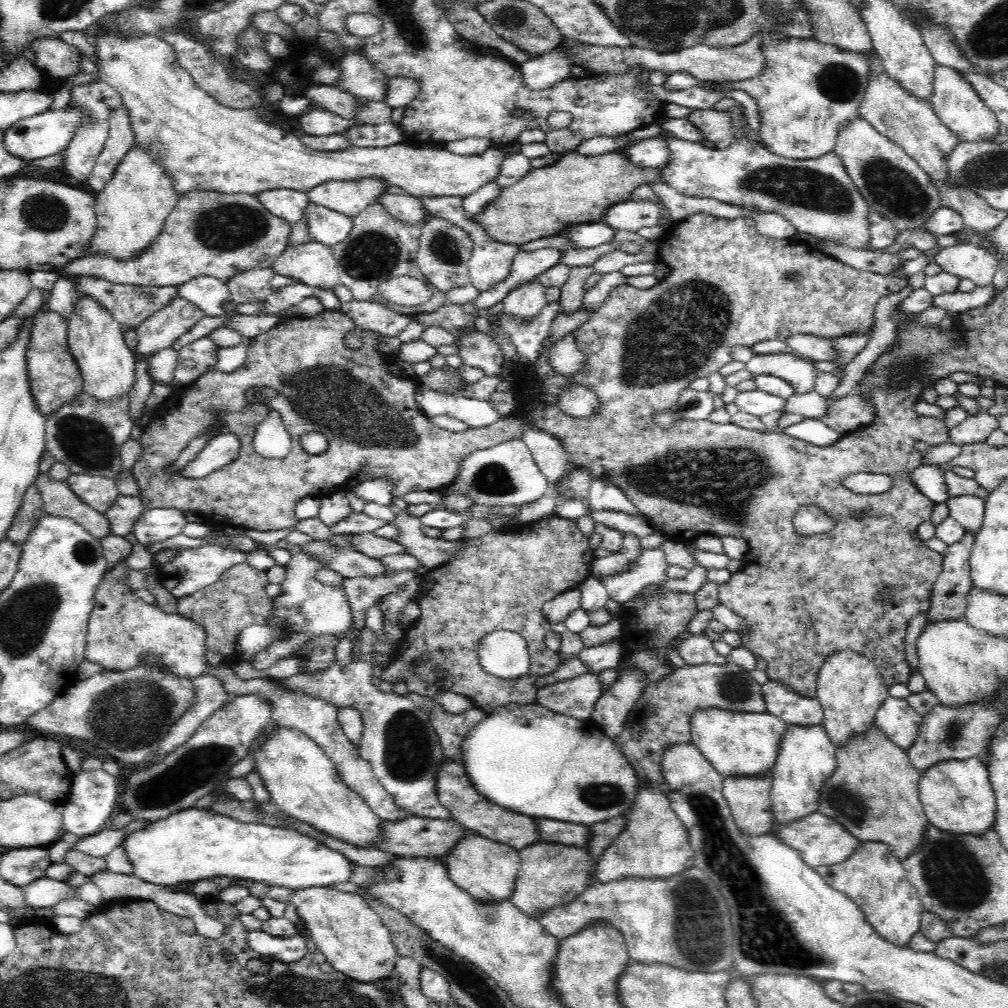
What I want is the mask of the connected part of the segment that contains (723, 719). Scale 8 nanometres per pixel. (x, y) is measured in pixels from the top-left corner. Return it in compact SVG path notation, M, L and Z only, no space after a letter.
M717 706L696 708L690 716L691 741L701 750L710 764L724 776L755 776L771 773L776 762L780 738L786 723L770 713L750 713L726 710Z

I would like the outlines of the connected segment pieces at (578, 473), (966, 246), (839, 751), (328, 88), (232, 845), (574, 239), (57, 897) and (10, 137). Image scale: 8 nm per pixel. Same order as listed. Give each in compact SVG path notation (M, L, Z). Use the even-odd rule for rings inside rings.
M572 468L566 476L550 485L549 492L556 494L558 499L584 504L587 509L586 516L592 519L589 494L592 480L594 476L589 468Z
M973 242L948 246L932 257L942 271L961 279L968 278L976 287L990 285L998 268L998 258L988 249L976 246Z
M872 724L868 730L850 736L846 743L838 744L835 755L836 770L822 784L816 810L840 823L861 841L885 842L896 856L904 860L924 840L924 832L929 824L924 807L918 799L918 784L922 773L911 763L907 750L894 744L880 727Z
M332 85L312 86L304 92L303 96L310 101L316 101L316 106L327 108L344 118L352 118L356 112L356 105L359 104L358 97L341 92Z
M194 807L140 825L122 845L138 878L166 886L210 876L256 880L286 889L332 886L350 882L354 866L345 854L313 836L267 824L240 822Z
M590 222L582 224L566 224L554 235L562 235L572 245L582 248L594 248L600 244L606 244L614 238L614 229L604 222Z
M42 876L24 884L20 889L22 889L22 901L36 909L56 906L67 894L66 891L68 891L69 886L64 881Z
M68 104L66 108L50 107L40 114L34 114L34 116L14 122L10 128L5 130L3 144L12 155L26 159L26 161L46 158L63 153L72 140L73 134L76 134L76 129L84 123L91 123L96 119L93 118L93 114L87 108L81 108L81 106Z

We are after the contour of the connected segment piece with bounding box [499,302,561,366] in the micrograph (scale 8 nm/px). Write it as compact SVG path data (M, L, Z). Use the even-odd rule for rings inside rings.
M552 302L547 304L542 312L531 321L512 319L504 315L504 312L499 316L499 324L516 345L519 362L531 366L539 359L542 342L546 339L546 332L552 324L552 316L556 316L560 310L560 304Z

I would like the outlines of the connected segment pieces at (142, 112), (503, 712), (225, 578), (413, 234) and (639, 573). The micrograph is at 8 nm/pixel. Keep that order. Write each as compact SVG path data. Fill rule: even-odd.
M129 7L126 9L120 10L119 12L114 12L106 14L106 18L102 22L96 22L101 26L97 31L97 34L94 37L88 37L88 40L95 47L95 56L94 60L96 69L98 70L98 78L107 84L110 84L122 98L123 106L125 106L130 113L131 123L133 132L135 133L135 142L139 144L145 150L148 150L150 155L154 155L156 161L160 161L166 169L168 169L171 179L174 181L174 188L179 196L194 190L194 188L199 188L200 190L215 190L216 192L223 192L224 194L236 194L236 192L244 192L246 194L254 195L262 190L274 190L276 188L296 190L298 192L307 194L309 190L312 190L315 186L324 184L325 182L330 181L357 181L363 178L374 178L386 181L386 186L396 186L396 188L401 188L402 192L415 196L419 199L425 199L428 197L441 197L441 196L451 196L451 197L465 197L468 194L472 194L474 190L478 190L480 186L484 186L486 182L492 182L498 173L502 162L505 158L505 153L502 148L490 147L482 154L478 155L468 155L460 156L458 154L453 154L446 150L443 146L420 146L415 147L410 142L390 144L388 146L356 146L350 145L346 148L340 148L341 150L314 150L313 148L307 147L302 141L301 138L298 138L296 134L287 134L284 129L280 127L275 127L274 125L268 123L264 120L259 114L259 110L256 108L230 108L229 106L224 106L220 102L216 101L214 97L210 97L208 92L199 88L194 82L193 78L188 74L188 71L180 67L178 63L175 51L173 47L168 44L168 42L161 40L160 37L154 37L148 33L140 33L138 31L133 31L132 33L124 33L120 29L116 29L116 20L122 20L126 18Z
M537 702L532 704L518 704L508 703L507 705L495 708L490 713L486 713L486 718L480 720L462 740L460 744L462 749L462 764L466 769L468 779L474 788L482 796L486 797L490 802L504 807L509 811L517 812L518 814L525 814L529 817L552 818L554 820L575 822L581 825L590 825L594 822L604 822L609 818L614 818L624 814L632 804L634 804L634 796L636 796L636 788L639 785L639 778L637 778L636 771L620 752L620 748L616 743L604 734L600 726L596 724L592 718L580 720L578 718L570 717L564 713L557 713L550 710Z
M245 561L244 563L236 564L228 568L224 574L220 576L219 580L212 585L202 590L197 590L192 594L177 598L177 613L180 616L190 618L190 620L204 627L208 651L219 652L220 654L232 657L234 651L236 651L240 630L245 630L244 628L250 626L250 624L268 624L268 620L270 620L272 601L270 601L270 597L268 597L268 594L264 591L268 584L266 572L250 566L250 564Z
M378 202L372 203L366 210L355 217L351 217L351 219L352 230L350 230L350 234L342 242L330 246L330 250L336 259L341 284L352 291L355 301L376 302L386 305L394 312L406 315L429 313L445 305L446 293L429 283L415 261L422 225L412 225L396 220L388 213L385 206ZM404 275L422 280L428 285L428 288L432 291L432 297L426 304L400 306L389 302L380 295L378 286L381 282Z
M646 550L643 557L631 561L629 566L616 575L596 577L604 583L609 596L619 605L632 600L644 586L664 583L667 580L667 567L664 550Z

